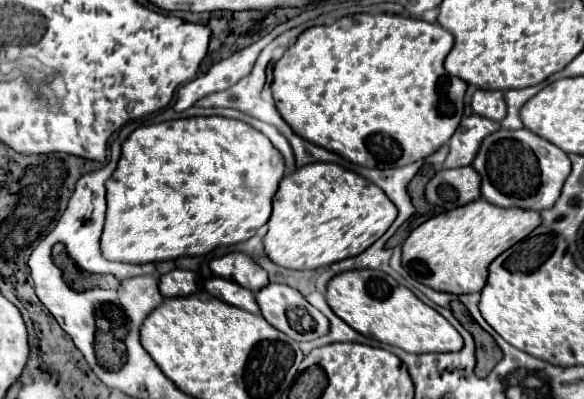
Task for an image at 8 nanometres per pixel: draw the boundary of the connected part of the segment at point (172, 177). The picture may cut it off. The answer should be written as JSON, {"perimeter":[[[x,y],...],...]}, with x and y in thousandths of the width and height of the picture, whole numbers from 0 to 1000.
{"perimeter":[[[342,291],[339,296],[310,296],[293,306],[272,306],[255,316],[238,316],[221,336],[221,346],[207,361],[207,396],[200,426],[183,451],[183,546],[173,591],[173,632],[183,652],[200,657],[224,657],[224,662],[248,662],[248,657],[276,657],[276,652],[300,652],[310,642],[348,642],[358,637],[372,617],[396,617],[406,607],[420,607],[437,591],[433,576],[447,571],[464,541],[464,501],[474,481],[474,466],[488,431],[488,401],[474,371],[437,321],[413,301],[396,301],[382,291]]]}

